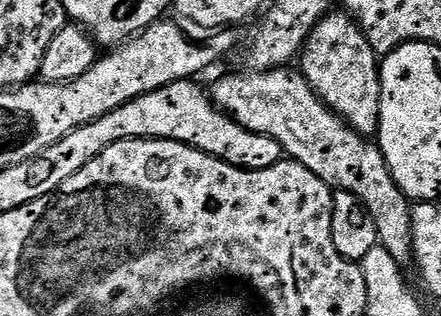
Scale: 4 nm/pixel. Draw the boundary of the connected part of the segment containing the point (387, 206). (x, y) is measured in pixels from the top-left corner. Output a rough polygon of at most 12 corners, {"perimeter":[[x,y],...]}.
{"perimeter":[[296,67],[228,73],[212,102],[370,211],[413,260],[412,205],[375,140]]}

